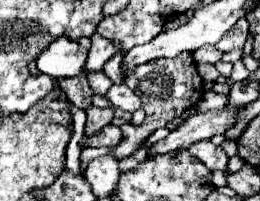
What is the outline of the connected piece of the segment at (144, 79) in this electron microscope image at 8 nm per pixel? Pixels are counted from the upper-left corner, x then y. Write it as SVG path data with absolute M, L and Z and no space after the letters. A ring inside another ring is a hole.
M209 46L209 48L199 48L197 52L193 52L193 56L189 52L183 52L181 56L175 56L175 58L157 58L157 60L151 60L149 64L141 64L137 68L133 68L133 72L129 72L129 76L125 78L125 84L141 98L143 102L143 110L145 110L145 120L141 126L135 127L131 125L131 112L121 112L121 110L115 110L115 118L113 118L113 124L115 126L121 126L121 130L124 136L124 140L111 152L112 156L115 156L118 160L131 155L134 151L140 148L159 128L167 126L169 122L169 128L177 128L177 124L181 120L175 120L179 118L185 110L183 116L189 116L189 114L195 114L197 112L197 100L203 96L203 80L197 72L197 64L215 64L221 60L221 52L215 48L215 46ZM195 106L195 108L193 108ZM191 108L191 110L189 110ZM175 120L175 122L173 122Z

